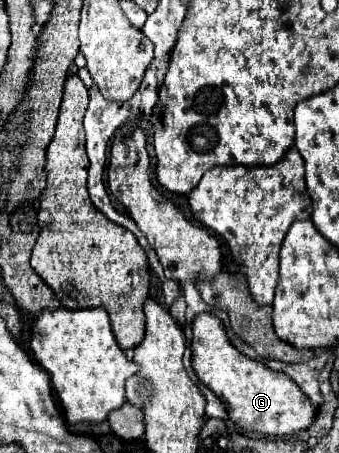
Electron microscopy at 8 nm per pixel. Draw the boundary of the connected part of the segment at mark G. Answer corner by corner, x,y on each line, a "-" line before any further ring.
201,313
193,321
193,369
199,381
209,387
225,405
229,419
245,431
283,437
305,431
315,417
311,401
287,379
285,373
273,371
267,365
239,353
227,339
223,323
213,313

